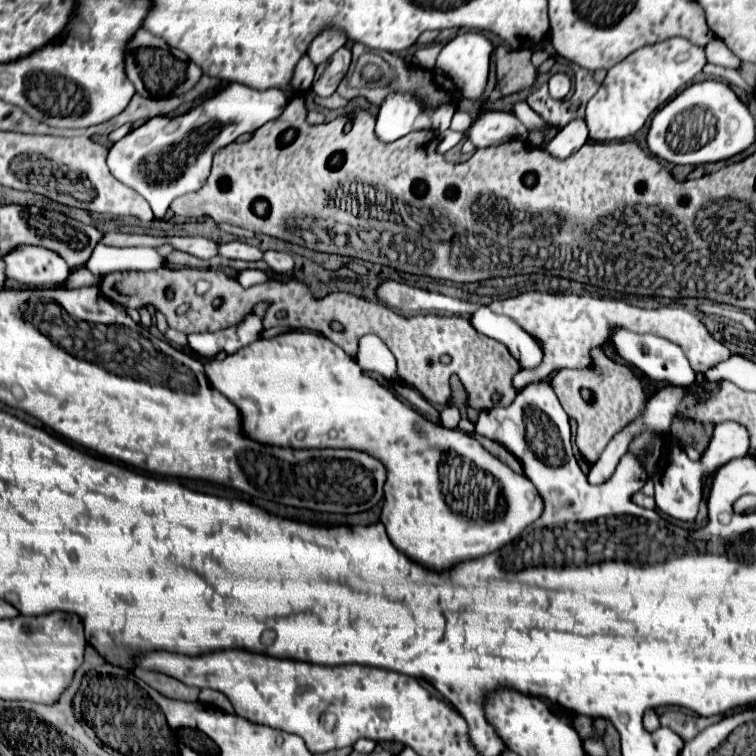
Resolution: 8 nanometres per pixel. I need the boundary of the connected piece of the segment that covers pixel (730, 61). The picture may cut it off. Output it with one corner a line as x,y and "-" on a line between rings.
714,38
708,46
706,46
706,60
710,64
716,64
716,66
724,66
724,68
734,68
734,70
740,70
740,58
734,56
720,38

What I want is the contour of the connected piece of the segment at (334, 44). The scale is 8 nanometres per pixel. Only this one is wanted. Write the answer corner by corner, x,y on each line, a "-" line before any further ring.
328,28
326,32
322,32
320,36
316,36
314,40
312,40
312,44
310,44
310,48
308,48
308,58
316,64
316,66
320,66
322,62
326,62
330,56
332,56
332,52
336,52
338,48
342,48
342,46
346,46
346,36
344,36
344,32
340,32
340,30
332,30
332,28

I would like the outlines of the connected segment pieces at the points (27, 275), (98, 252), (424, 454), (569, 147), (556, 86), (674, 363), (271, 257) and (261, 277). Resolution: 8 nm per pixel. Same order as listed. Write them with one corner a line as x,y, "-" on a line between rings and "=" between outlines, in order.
20,246
4,256
6,274
28,288
60,286
70,266
56,254
38,246
=
98,244
86,262
86,268
96,276
98,284
106,274
122,270
158,270
166,266
166,258
154,248
112,248
=
294,330
294,332
280,334
280,336
274,336
274,338
268,338
268,340
260,338
252,344
248,344
246,348
238,350
236,354
226,356
224,360
210,360
206,364
206,374
208,374
210,384
216,390
220,390
230,402
234,402
238,406
238,410
242,414
242,422
244,422
242,428
252,440
272,444
272,446
286,446
286,448
352,448
352,450
368,452
370,456
376,456
376,460
380,460
384,464
384,468
388,468
388,480
386,480
386,486
384,486
384,506
382,506
380,522
386,526
386,532
388,532
388,538
392,540
392,544
396,544
396,548
400,552
410,556
414,562
420,562
422,566
428,566
428,568
434,568
434,570
438,570
438,568
446,570
448,566
452,566
456,562
470,560
470,558
480,558
484,554
496,552
504,544
512,542
528,524
538,520
544,512
542,496
538,496
536,486
524,474
512,472
512,468
508,468
502,460
498,460
488,450
484,450
480,446
480,442
476,438
472,438
470,434
464,434
458,428
448,430
448,428
444,428
436,422
426,420
420,412
416,412
412,406
402,402
392,392
392,388
388,388
388,386
380,384
378,380
370,378
368,374
364,374
354,358
350,358
340,346
336,346
332,340
324,338
322,334
=
572,120
568,122
560,132
556,132
556,136
552,136
550,140
542,142
538,148
546,154
550,154
552,158
564,160
568,156
572,156
578,148
582,148
588,140
588,126
584,120
=
554,74
550,80
548,80
548,90
550,90
550,96
557,100
563,100
568,94
572,86
572,80
570,76
566,74
=
612,328
610,342
612,342
618,356
622,356
628,364
636,366
646,378
650,378
654,382
662,380
666,384
686,388
696,380
696,374
692,372
690,362
684,356
684,352
676,344
672,344
672,342
664,340
664,338
658,338
658,336
652,336
652,334
636,334
636,332
630,332
626,328
=
266,250
262,260
268,264
270,270
282,274
282,272
288,272
294,268
294,260
288,252
276,252
276,250
=
240,270
238,276
236,276
236,280
238,280
244,288
248,288
248,286
252,286
252,284
262,284
264,280
270,280
270,274
264,272
264,270

